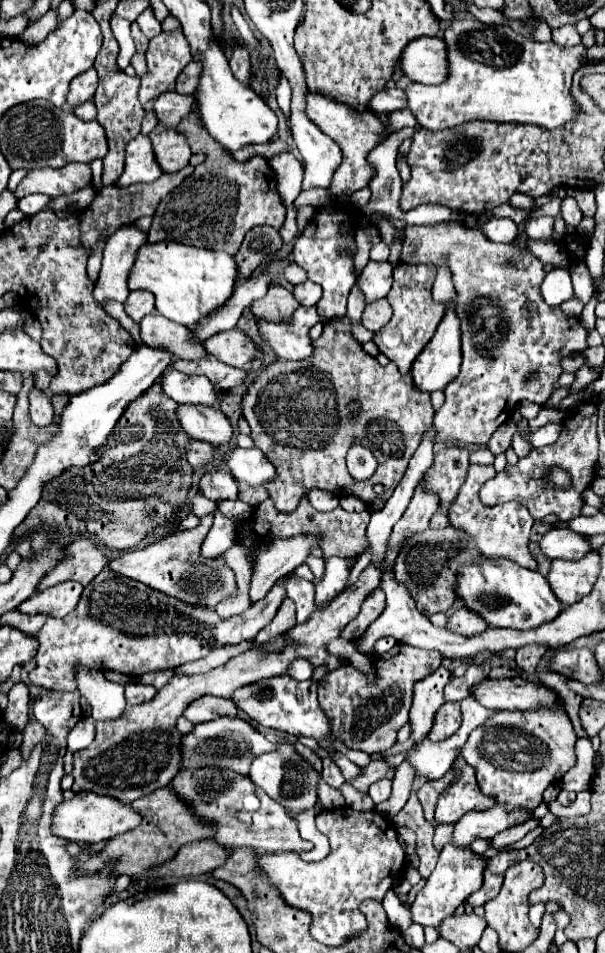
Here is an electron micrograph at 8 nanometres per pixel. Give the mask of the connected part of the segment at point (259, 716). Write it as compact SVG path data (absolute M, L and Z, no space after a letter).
M281 674L281 676L257 680L257 682L243 686L243 688L237 688L229 698L237 704L237 710L241 710L249 720L253 720L253 722L257 722L265 728L273 728L277 732L285 732L285 734L291 734L291 736L323 738L323 740L331 742L333 746L337 746L337 750L343 752L355 766L365 768L369 764L369 754L349 750L339 740L333 740L329 736L329 728L327 728L329 724L325 720L325 712L321 712L321 708L317 704L317 692L313 688L313 680L297 682L297 680L289 678L287 674Z

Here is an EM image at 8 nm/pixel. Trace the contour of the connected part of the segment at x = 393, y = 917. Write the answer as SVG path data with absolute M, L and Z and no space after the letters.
M391 887L382 900L382 906L389 919L392 928L397 928L399 932L407 930L412 924L411 910L404 902L398 898Z

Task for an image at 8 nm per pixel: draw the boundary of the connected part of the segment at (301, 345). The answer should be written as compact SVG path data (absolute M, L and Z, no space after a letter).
M299 306L289 322L271 322L257 318L261 338L281 360L303 360L311 352L309 328L319 322L315 308Z

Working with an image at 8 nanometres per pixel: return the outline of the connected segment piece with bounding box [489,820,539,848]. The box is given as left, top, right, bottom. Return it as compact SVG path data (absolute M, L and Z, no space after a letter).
M527 820L527 822L519 824L519 826L511 826L511 828L499 832L497 836L493 836L489 840L489 848L503 848L503 846L509 846L509 844L521 840L527 832L531 832L533 828L537 828L537 822L539 820Z

